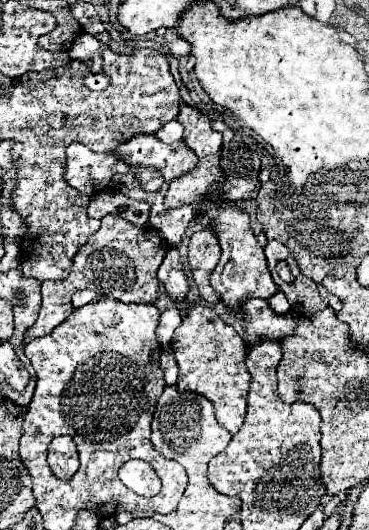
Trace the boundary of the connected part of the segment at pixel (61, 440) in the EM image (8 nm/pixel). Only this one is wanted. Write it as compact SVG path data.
M70 435L54 438L48 446L48 464L60 480L70 480L80 466L78 450Z

